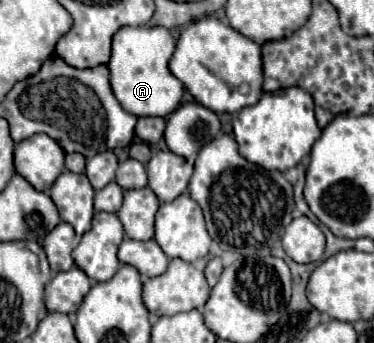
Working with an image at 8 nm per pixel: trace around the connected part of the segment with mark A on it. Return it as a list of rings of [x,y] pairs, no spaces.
[[[122,27],[114,33],[114,37],[112,37],[112,57],[108,61],[110,85],[112,85],[112,91],[114,91],[118,103],[122,105],[124,111],[128,111],[136,117],[148,117],[148,115],[168,117],[172,111],[176,111],[176,107],[182,101],[184,85],[168,69],[168,61],[174,53],[174,47],[176,47],[176,41],[166,27]]]

